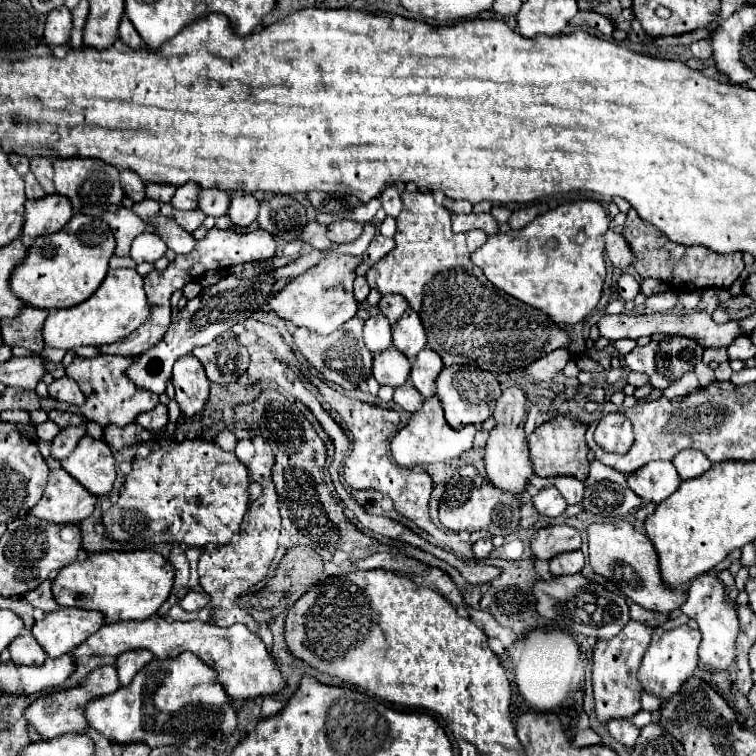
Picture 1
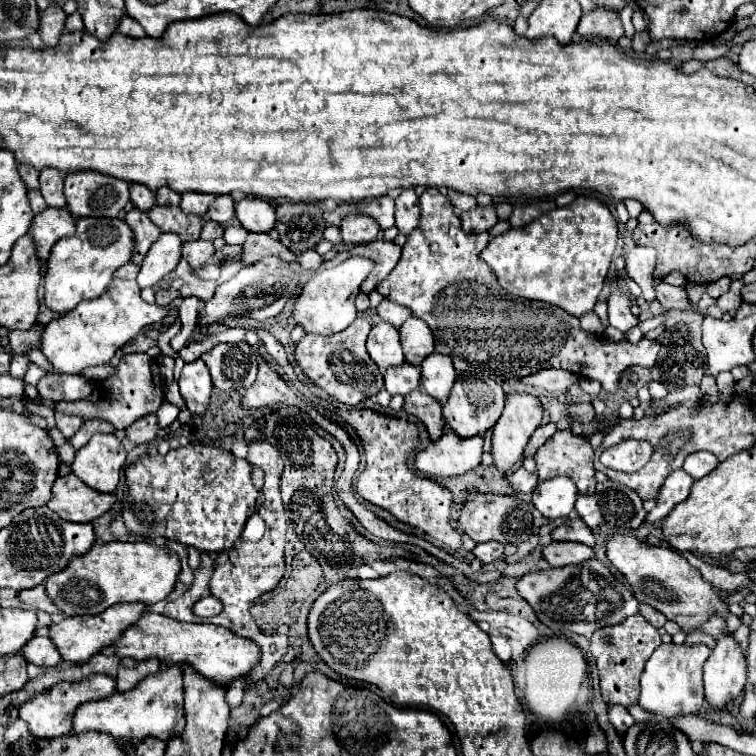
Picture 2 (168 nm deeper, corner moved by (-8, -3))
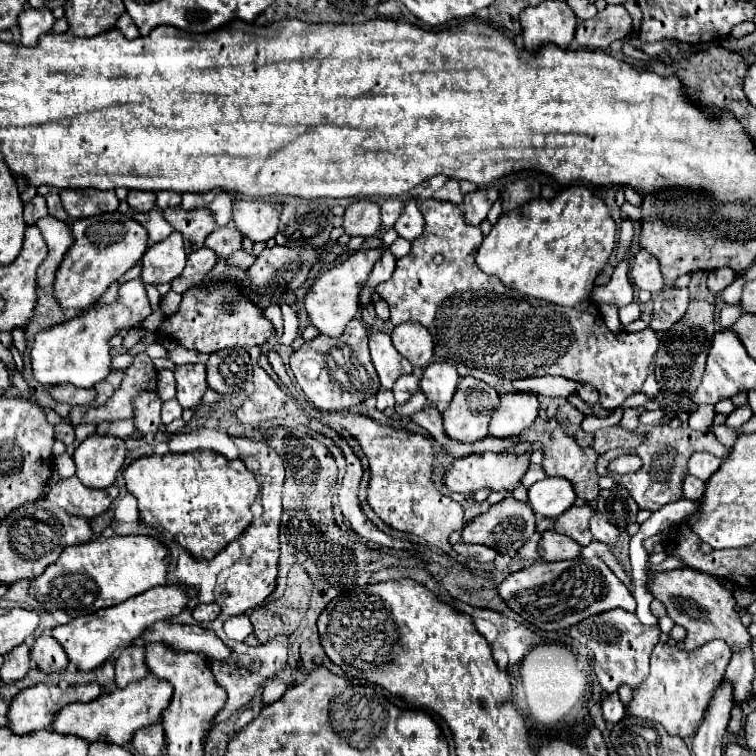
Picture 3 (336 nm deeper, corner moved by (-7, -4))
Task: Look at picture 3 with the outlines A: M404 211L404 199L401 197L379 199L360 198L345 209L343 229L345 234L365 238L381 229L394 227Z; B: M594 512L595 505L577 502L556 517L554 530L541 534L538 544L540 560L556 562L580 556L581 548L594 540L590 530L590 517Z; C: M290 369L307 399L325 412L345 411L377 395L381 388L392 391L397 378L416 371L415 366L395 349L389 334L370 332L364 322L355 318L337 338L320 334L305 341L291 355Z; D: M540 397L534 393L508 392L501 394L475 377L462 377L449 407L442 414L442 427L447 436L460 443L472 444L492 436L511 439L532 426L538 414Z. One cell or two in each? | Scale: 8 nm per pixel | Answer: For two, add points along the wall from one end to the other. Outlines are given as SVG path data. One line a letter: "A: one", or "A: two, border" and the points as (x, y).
A: two, border (379, 201), (379, 216), (383, 228)
B: two, border (553, 530), (567, 534), (582, 546)
C: two, border (370, 332), (367, 336), (367, 344), (371, 362), (381, 387)
D: two, border (500, 395), (498, 404), (488, 423), (487, 431), (489, 435)

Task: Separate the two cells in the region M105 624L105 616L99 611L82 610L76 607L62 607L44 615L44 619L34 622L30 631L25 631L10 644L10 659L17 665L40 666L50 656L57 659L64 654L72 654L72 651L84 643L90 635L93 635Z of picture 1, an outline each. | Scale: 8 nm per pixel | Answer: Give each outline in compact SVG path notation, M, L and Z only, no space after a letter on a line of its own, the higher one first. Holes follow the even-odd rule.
M62 607L34 622L30 632L38 644L52 659L57 659L84 643L105 624L105 616L99 611Z
M25 631L10 644L10 659L17 665L40 666L46 661L46 651L38 644L32 632Z

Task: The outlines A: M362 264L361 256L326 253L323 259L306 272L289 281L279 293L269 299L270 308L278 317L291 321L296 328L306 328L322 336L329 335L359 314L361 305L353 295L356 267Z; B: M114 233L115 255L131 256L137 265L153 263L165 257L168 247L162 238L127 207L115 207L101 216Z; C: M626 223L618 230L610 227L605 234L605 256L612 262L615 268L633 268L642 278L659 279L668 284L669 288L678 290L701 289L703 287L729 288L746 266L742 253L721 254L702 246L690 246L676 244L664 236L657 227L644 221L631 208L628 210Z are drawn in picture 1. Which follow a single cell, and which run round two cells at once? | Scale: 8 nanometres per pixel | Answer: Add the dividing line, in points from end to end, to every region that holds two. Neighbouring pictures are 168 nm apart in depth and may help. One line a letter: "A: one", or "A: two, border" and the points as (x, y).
A: one
B: two, border (148, 229), (140, 233), (132, 241), (129, 251), (130, 255)
C: two, border (620, 230), (621, 235), (633, 252), (633, 264)

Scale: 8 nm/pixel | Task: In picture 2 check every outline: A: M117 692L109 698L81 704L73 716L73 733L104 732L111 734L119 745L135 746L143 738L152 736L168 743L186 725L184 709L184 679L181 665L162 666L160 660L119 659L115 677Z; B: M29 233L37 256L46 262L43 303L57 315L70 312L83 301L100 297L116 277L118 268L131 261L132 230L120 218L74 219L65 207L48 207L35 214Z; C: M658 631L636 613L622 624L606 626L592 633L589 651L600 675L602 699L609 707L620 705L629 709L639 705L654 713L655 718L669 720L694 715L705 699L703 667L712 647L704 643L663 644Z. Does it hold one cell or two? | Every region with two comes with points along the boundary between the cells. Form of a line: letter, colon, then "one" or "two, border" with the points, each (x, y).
A: two, border (162, 666), (141, 679), (127, 691), (117, 692)
B: two, border (77, 219), (73, 232), (70, 235), (63, 236), (51, 248), (46, 261)
C: two, border (662, 642), (649, 656), (639, 675), (639, 704)

